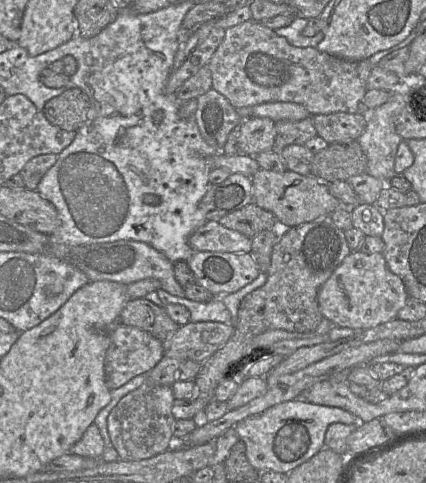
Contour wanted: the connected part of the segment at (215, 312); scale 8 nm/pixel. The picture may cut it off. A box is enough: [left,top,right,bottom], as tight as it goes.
[156,288,233,325]

